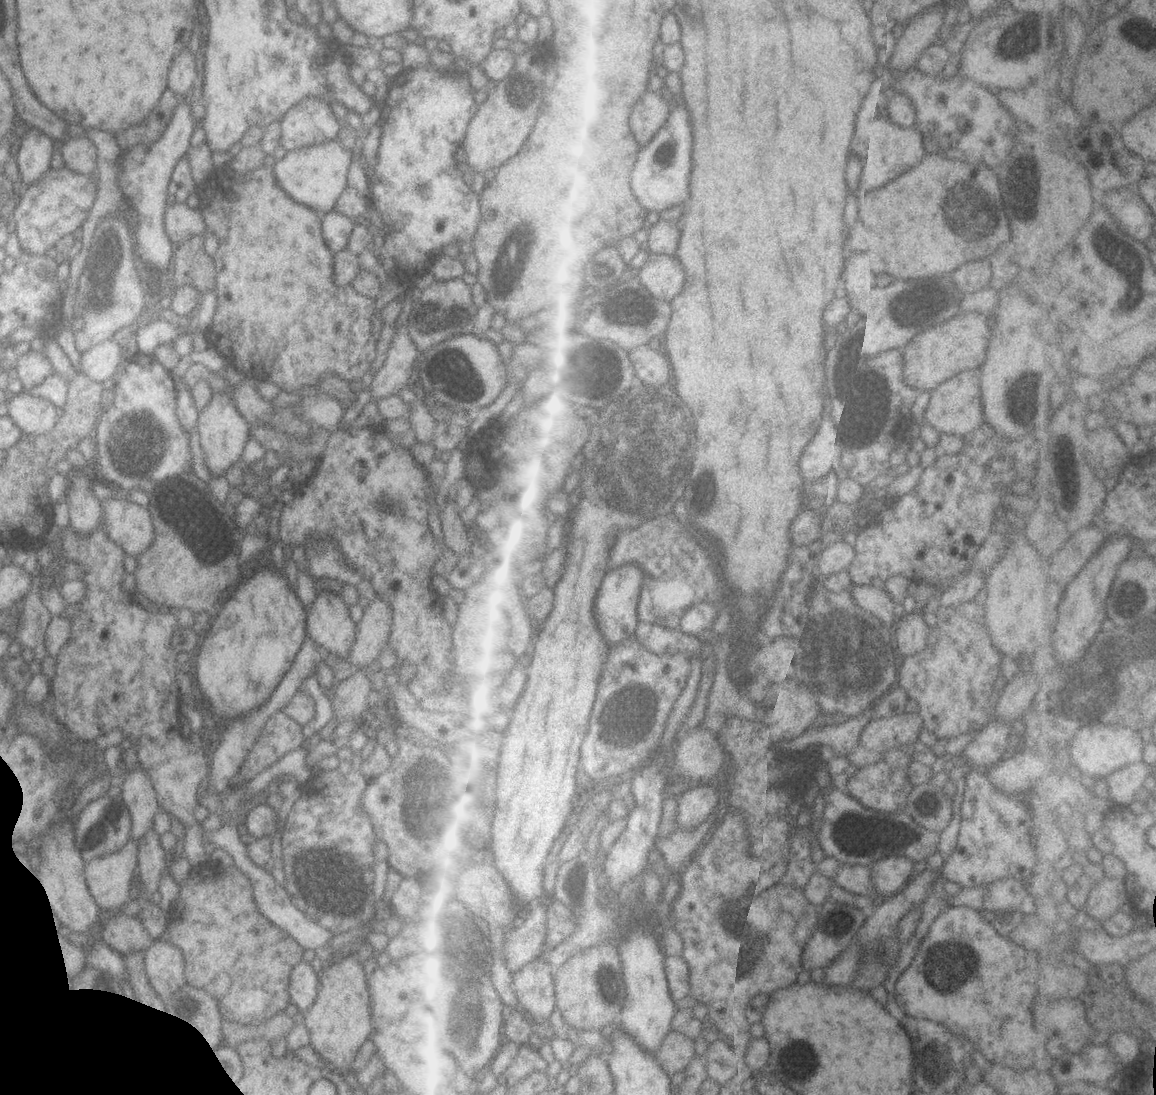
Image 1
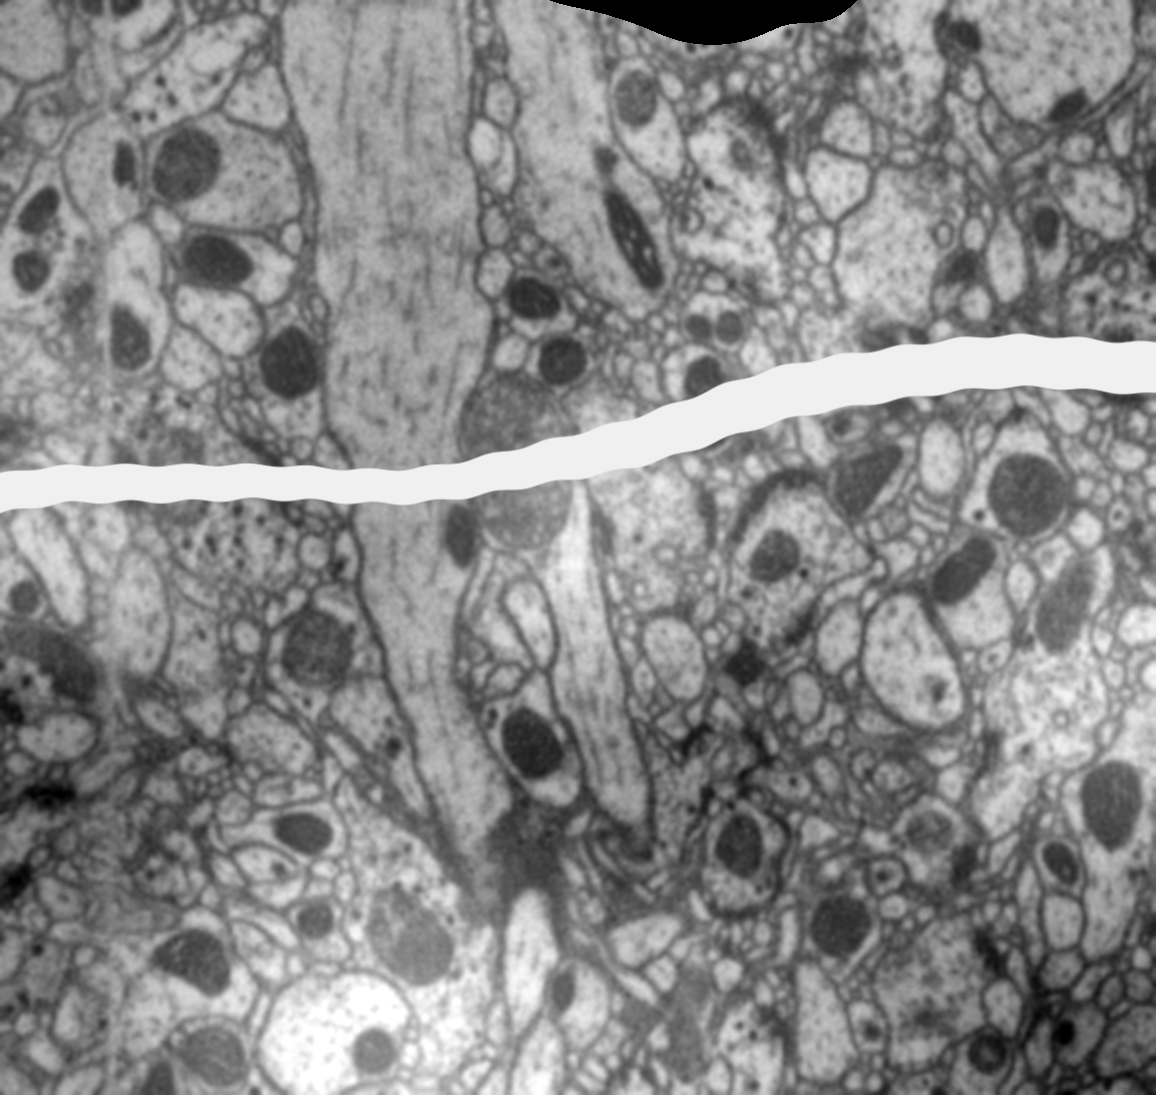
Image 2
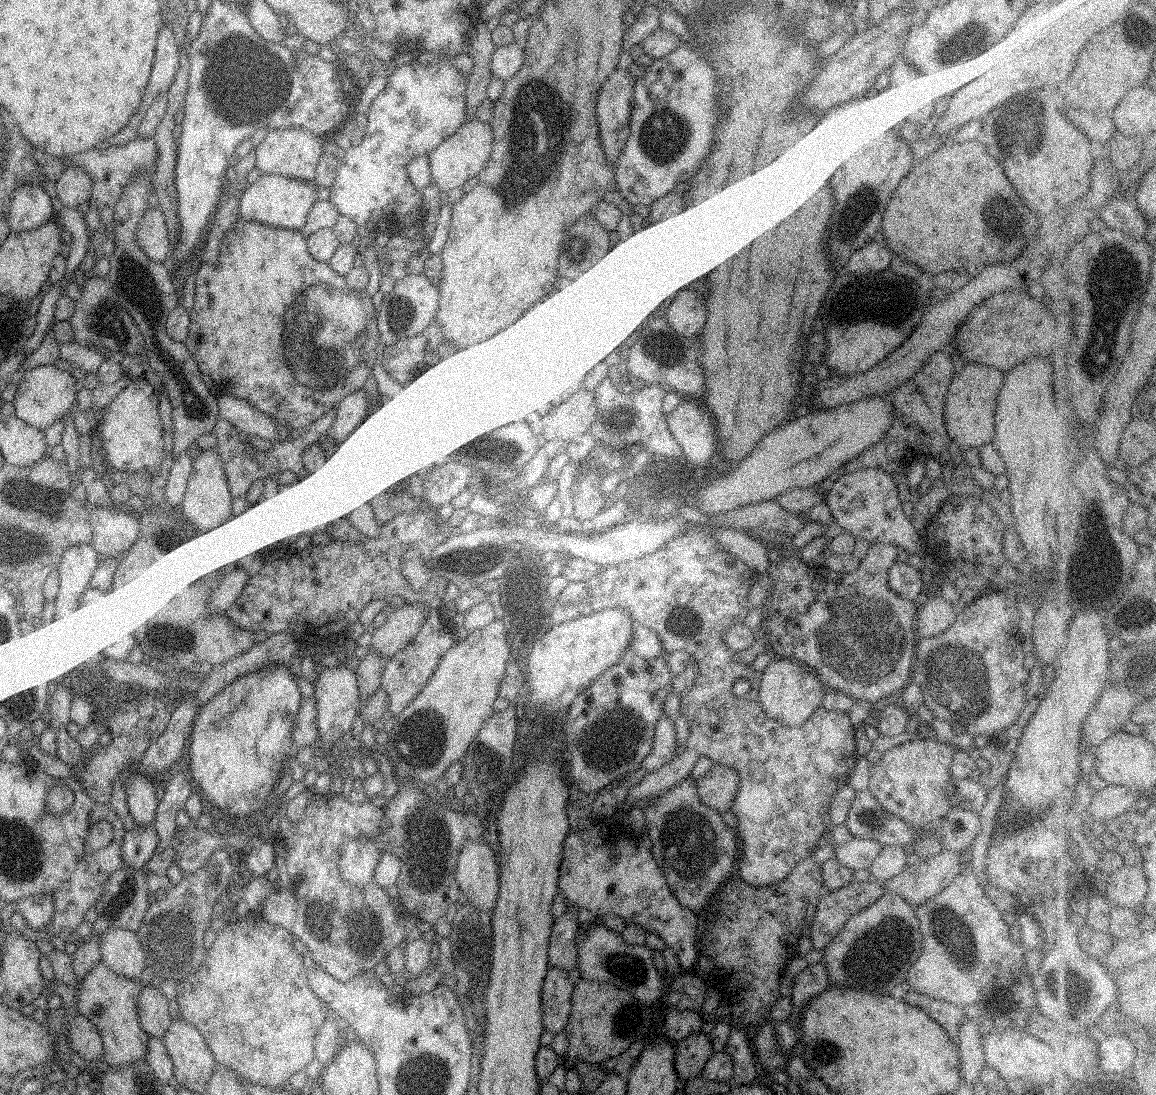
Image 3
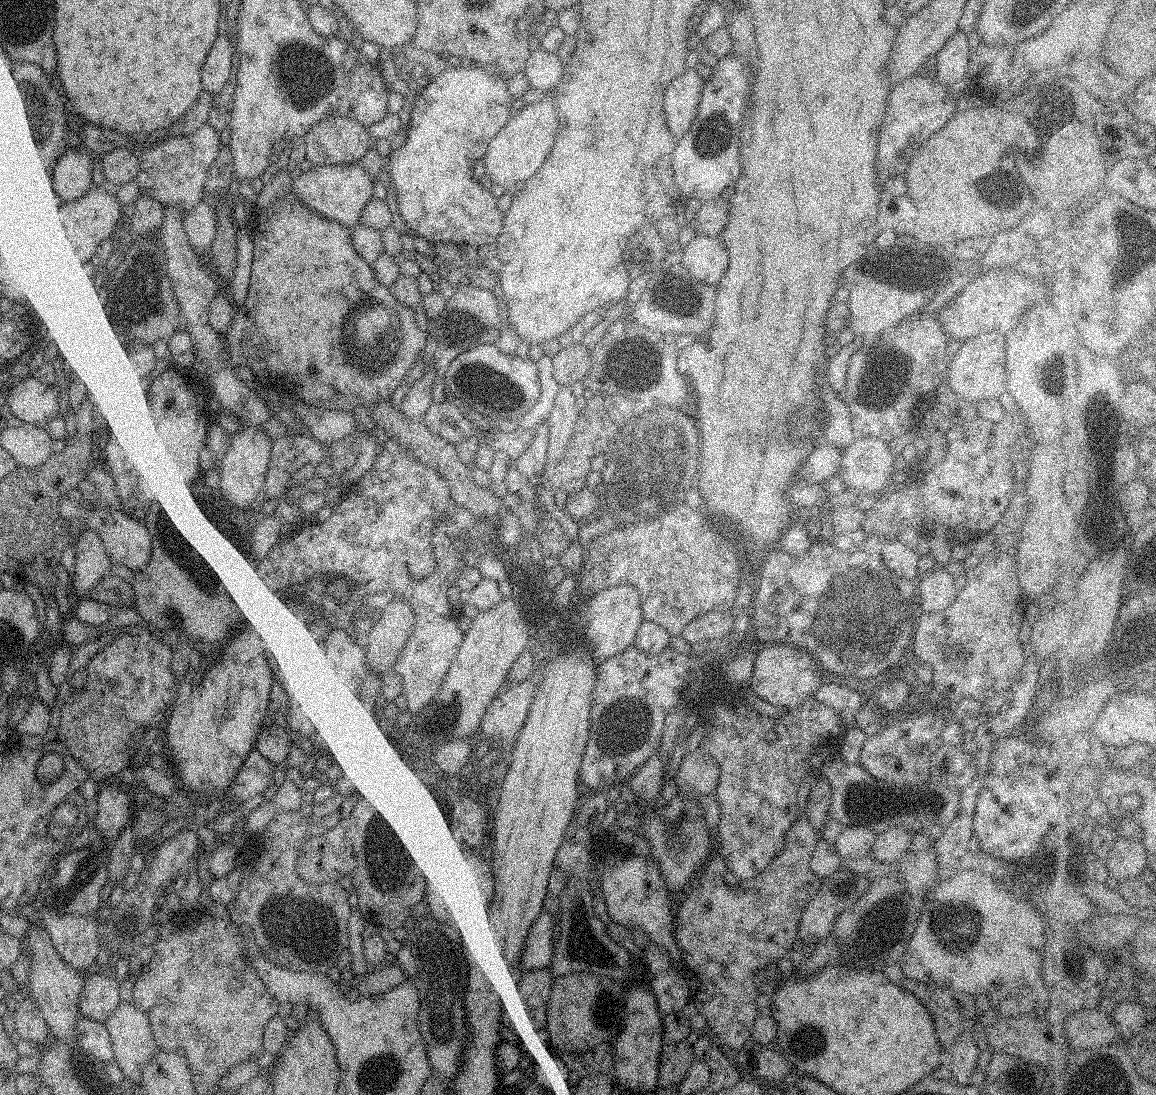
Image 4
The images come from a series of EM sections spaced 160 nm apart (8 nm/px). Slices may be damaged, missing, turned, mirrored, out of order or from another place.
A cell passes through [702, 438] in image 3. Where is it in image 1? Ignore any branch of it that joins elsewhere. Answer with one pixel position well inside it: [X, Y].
[649, 368]

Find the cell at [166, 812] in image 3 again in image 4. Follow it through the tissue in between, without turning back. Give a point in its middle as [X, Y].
[122, 850]

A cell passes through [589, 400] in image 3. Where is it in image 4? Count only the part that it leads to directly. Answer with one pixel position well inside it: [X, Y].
[568, 365]

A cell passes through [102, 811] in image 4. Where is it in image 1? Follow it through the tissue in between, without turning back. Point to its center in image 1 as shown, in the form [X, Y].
[140, 800]

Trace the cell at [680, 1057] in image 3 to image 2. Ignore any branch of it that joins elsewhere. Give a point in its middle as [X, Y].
[493, 1094]

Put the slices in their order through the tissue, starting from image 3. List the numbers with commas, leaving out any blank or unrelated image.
3, 4, 1, 2

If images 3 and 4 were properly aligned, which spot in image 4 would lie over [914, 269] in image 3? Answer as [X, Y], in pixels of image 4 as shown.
[918, 244]

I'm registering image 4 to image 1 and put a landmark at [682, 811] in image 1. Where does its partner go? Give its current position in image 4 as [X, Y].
[676, 825]

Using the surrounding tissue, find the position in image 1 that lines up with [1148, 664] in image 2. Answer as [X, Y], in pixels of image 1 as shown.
[13, 621]

